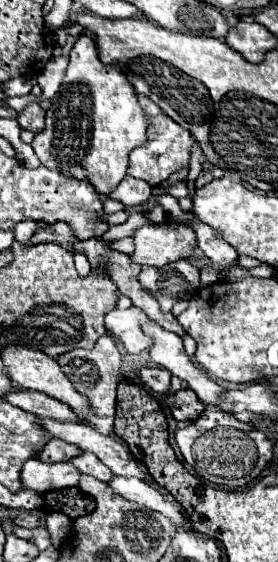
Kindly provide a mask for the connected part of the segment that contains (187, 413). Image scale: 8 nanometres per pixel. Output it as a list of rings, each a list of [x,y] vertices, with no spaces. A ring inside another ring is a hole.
[[[181,389],[173,393],[167,399],[167,405],[177,421],[195,421],[205,411],[205,405],[199,401],[195,391],[191,389]]]

